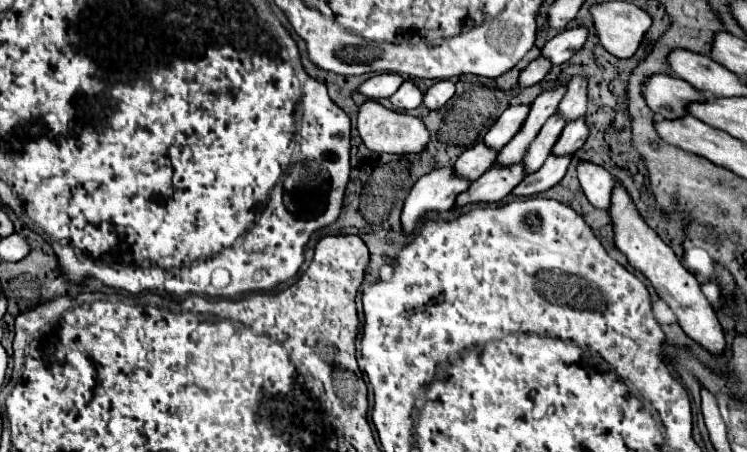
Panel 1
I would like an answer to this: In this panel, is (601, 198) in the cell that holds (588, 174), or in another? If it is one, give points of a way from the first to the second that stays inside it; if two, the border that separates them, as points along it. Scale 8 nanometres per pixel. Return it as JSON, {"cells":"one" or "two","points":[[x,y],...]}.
{"cells":"one","points":[[590,186]]}

